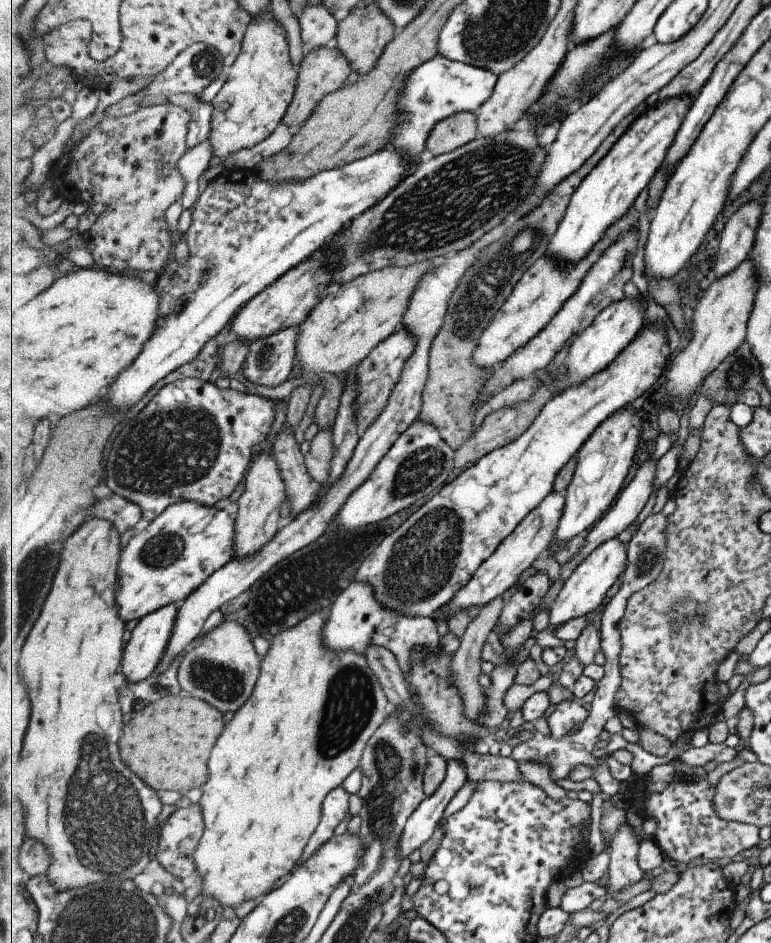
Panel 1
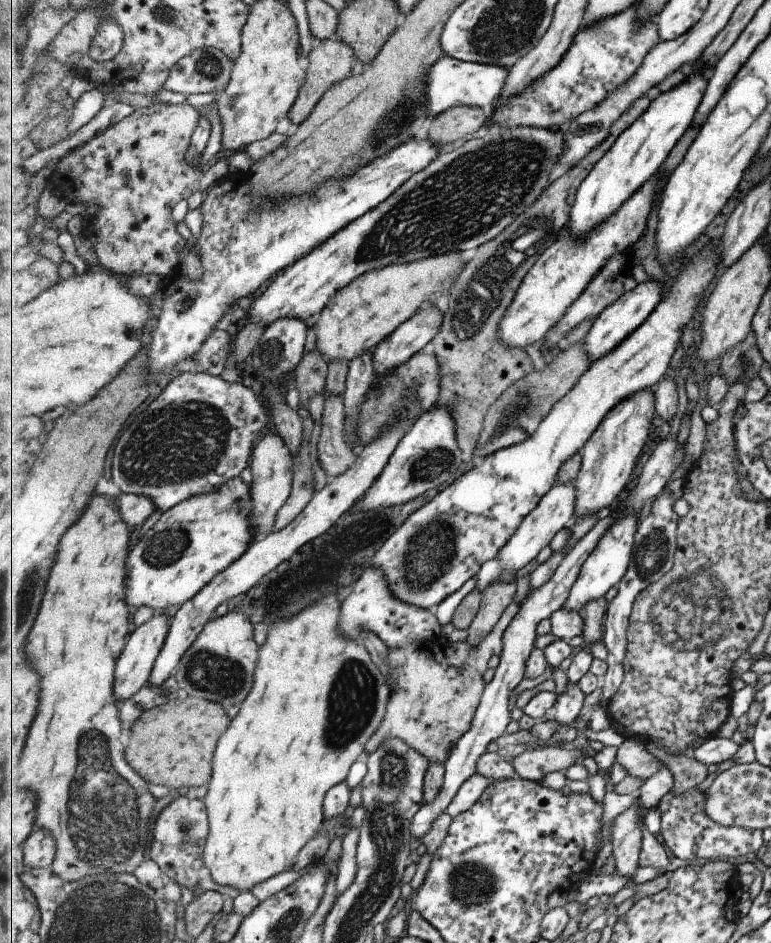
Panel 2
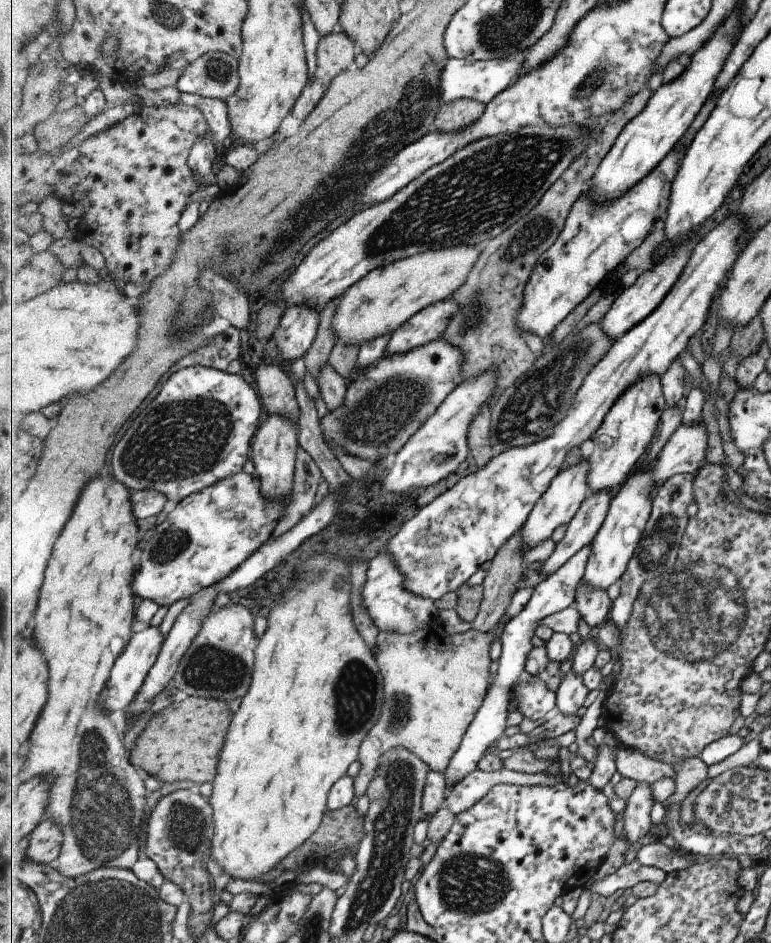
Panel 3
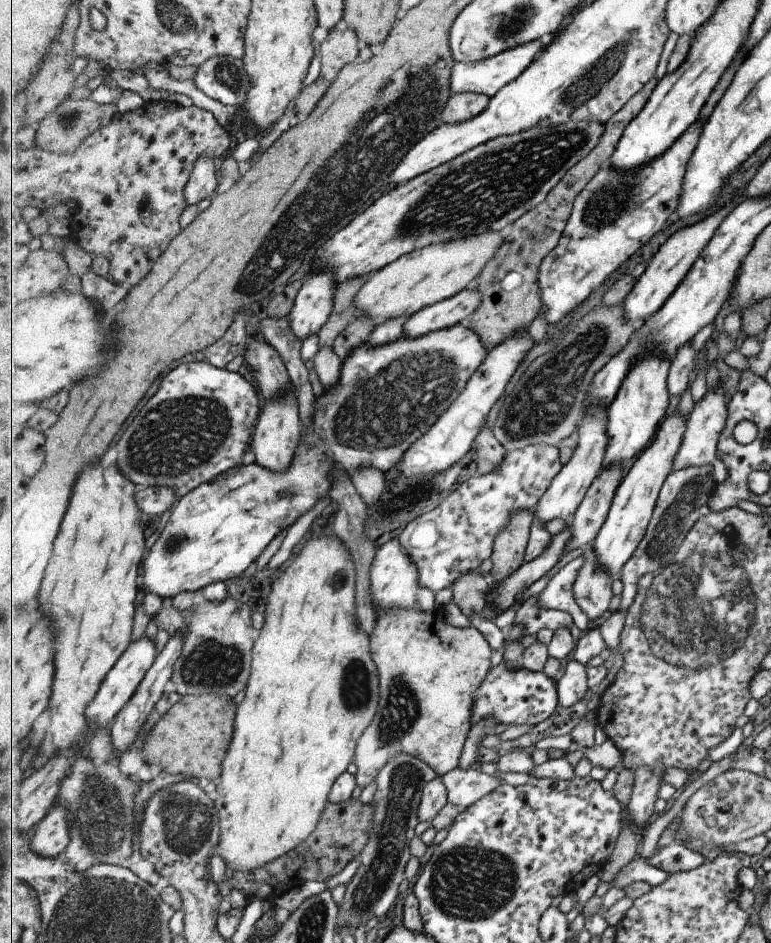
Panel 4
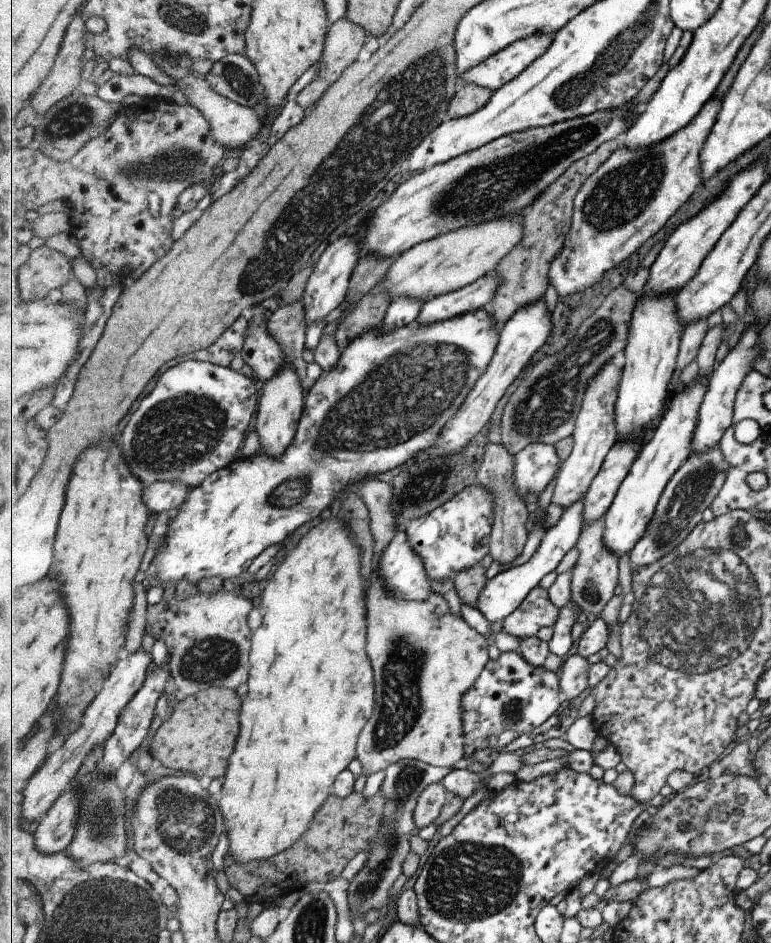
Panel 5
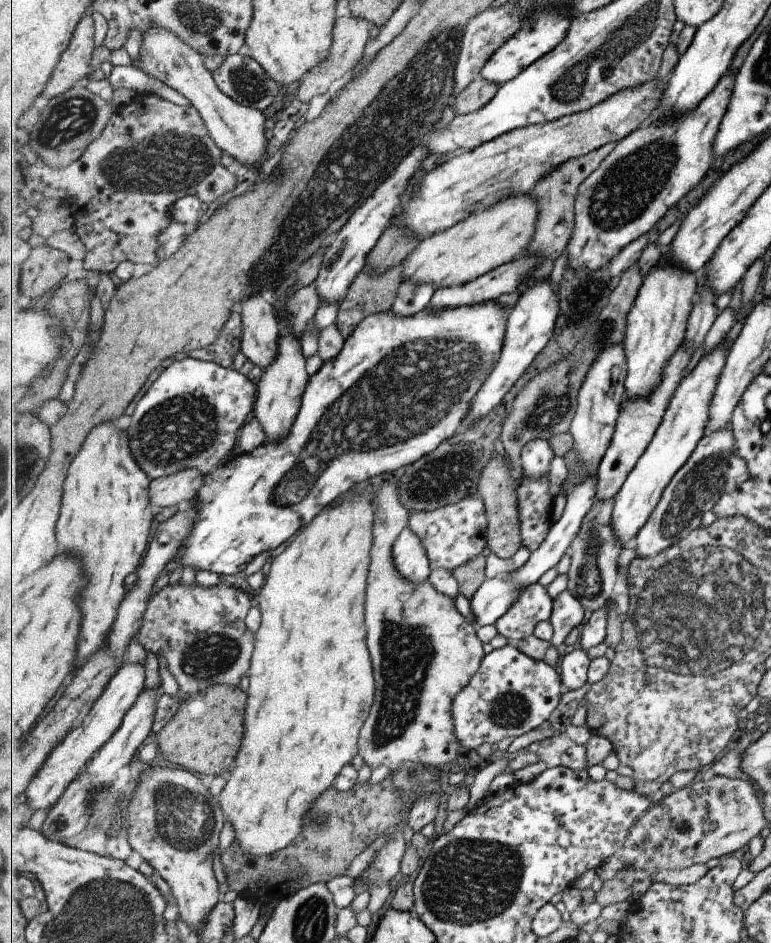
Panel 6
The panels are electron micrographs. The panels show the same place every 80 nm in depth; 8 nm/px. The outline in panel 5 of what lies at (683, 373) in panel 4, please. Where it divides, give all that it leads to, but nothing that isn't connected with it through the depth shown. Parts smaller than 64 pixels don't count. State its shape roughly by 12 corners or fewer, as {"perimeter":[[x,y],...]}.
{"perimeter":[[709,318],[691,321],[680,344],[673,392],[681,389],[681,372],[696,360],[709,332]]}

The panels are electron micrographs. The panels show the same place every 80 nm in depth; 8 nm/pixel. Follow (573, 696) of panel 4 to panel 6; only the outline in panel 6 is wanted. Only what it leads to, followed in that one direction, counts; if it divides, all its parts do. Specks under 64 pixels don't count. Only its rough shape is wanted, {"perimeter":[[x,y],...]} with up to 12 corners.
{"perimeter":[[582,647],[562,657],[561,678],[569,690],[588,681],[592,658]]}

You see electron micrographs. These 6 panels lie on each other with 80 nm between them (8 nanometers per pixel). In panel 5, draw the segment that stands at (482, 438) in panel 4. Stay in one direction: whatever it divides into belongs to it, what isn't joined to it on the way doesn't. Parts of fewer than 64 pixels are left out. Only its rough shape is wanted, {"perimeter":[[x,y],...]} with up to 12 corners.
{"perimeter":[[488,443],[478,484],[496,495],[493,560],[510,565],[529,538],[514,456]]}

